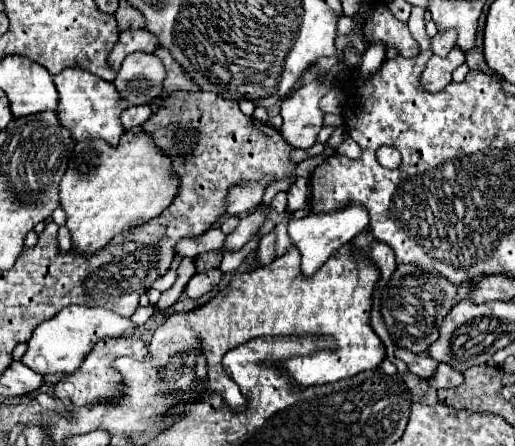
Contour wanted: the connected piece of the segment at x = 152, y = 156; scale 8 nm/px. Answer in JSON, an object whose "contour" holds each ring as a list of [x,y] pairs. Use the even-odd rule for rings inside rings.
{"contour":[[[124,133],[120,137],[118,147],[110,147],[106,141],[80,141],[76,143],[68,169],[60,181],[60,207],[64,209],[68,221],[66,227],[72,237],[72,249],[80,255],[92,255],[104,249],[116,235],[128,231],[136,223],[148,223],[156,215],[160,215],[174,199],[178,191],[178,179],[172,175],[168,167],[170,159],[156,149],[152,137],[148,133]]]}

